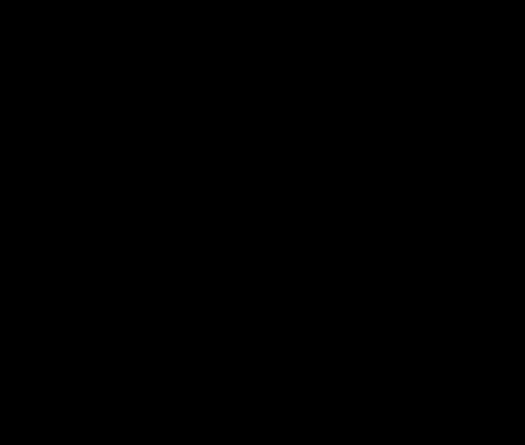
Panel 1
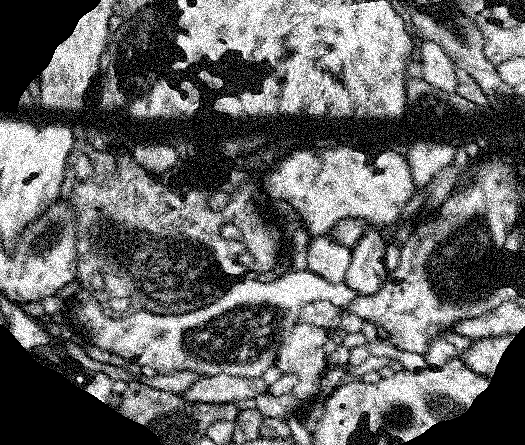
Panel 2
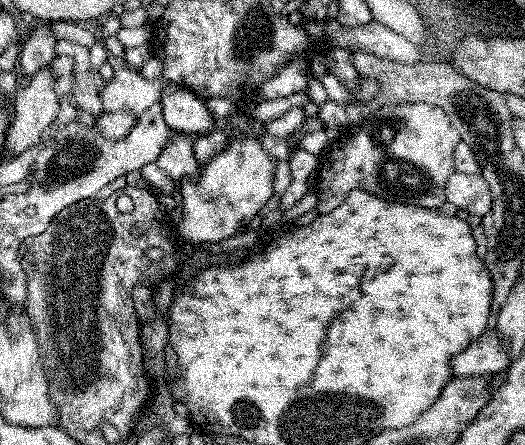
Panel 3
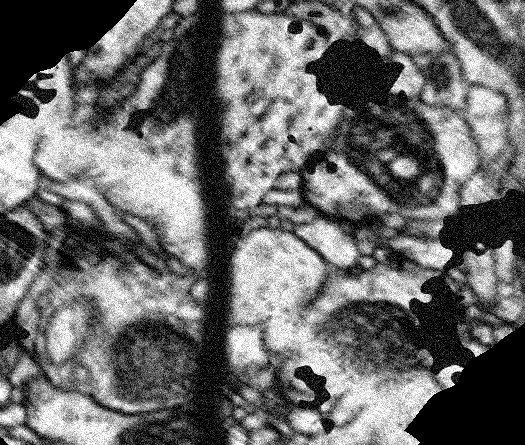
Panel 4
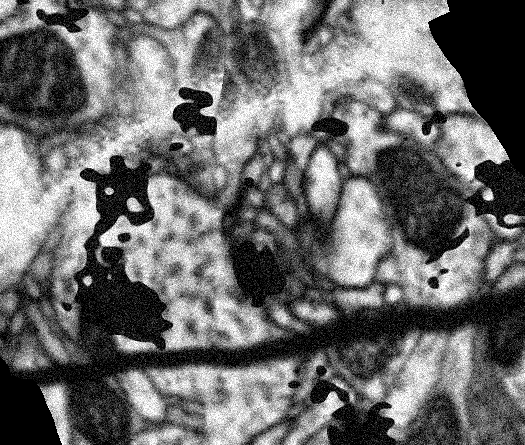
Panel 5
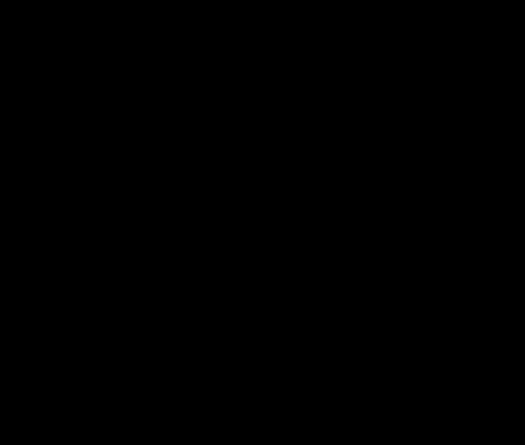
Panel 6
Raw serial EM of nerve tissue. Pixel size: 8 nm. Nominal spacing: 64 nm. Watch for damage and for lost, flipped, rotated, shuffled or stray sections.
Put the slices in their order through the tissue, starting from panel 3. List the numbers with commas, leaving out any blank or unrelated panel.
3, 2, 4, 5

